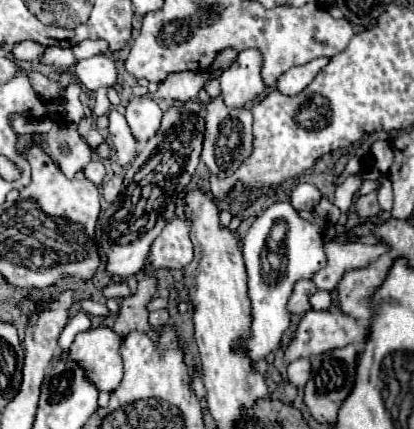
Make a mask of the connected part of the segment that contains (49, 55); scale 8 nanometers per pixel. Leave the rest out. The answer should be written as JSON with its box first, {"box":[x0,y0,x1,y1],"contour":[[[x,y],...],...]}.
{"box":[42,47,74,67],"contour":[[[48,47],[42,55],[42,63],[54,65],[54,67],[68,67],[74,63],[74,55],[70,49],[64,49],[64,47]]]}

